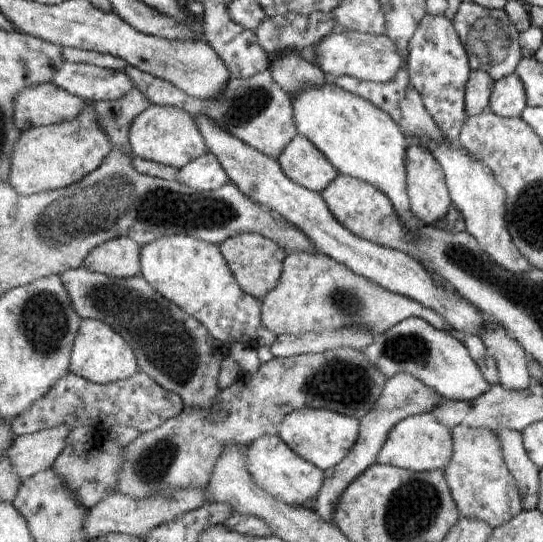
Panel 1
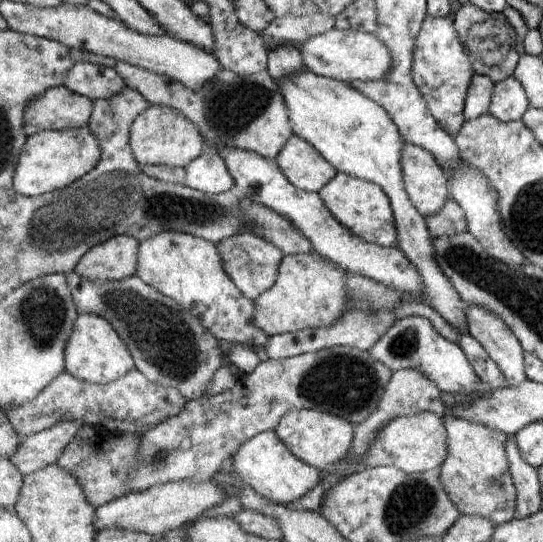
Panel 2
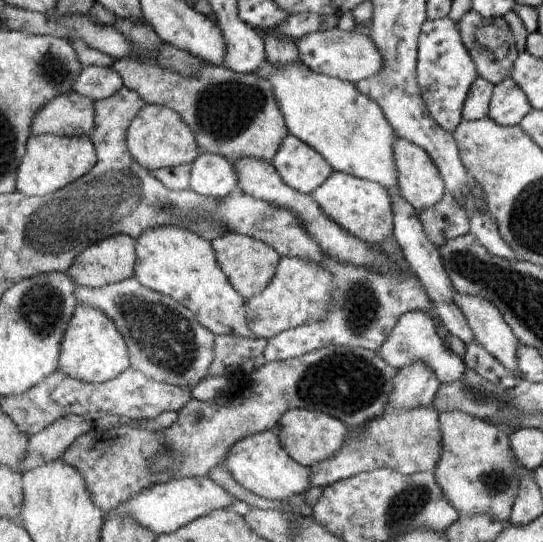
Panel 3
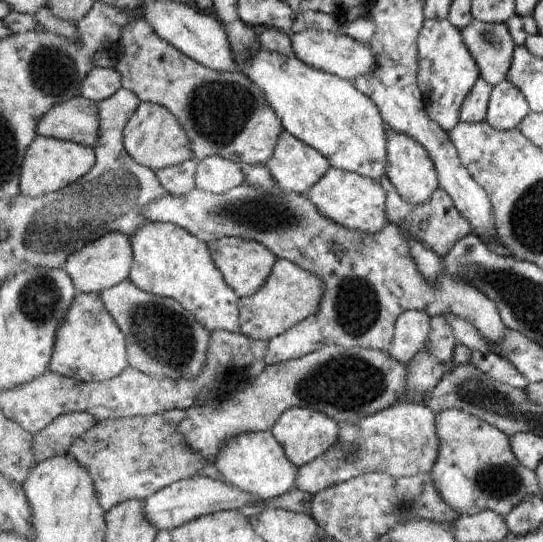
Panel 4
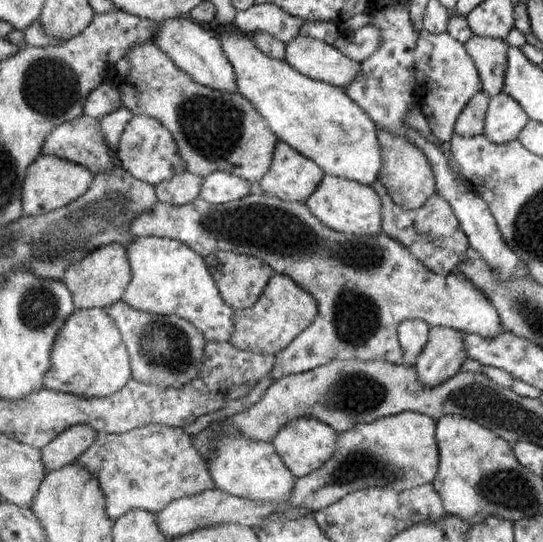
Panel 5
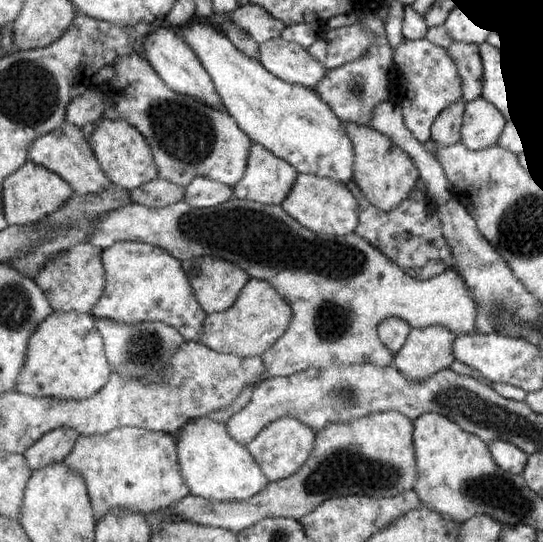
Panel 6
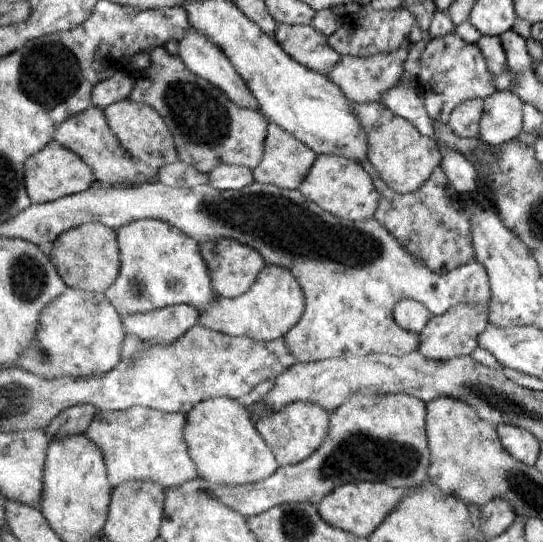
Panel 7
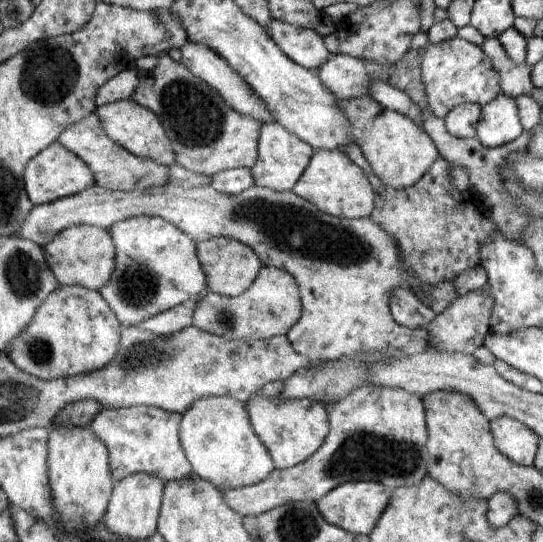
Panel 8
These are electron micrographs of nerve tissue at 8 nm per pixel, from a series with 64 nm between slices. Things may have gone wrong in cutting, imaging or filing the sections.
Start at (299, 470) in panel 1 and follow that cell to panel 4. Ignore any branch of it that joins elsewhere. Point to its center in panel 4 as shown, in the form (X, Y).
(254, 461)

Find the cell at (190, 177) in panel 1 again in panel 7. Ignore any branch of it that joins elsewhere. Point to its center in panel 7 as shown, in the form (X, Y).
(225, 177)

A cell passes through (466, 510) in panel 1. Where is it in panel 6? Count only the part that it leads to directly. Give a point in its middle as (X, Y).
(456, 476)

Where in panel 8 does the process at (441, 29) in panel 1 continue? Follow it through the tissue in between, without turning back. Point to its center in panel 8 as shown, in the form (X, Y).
(457, 72)

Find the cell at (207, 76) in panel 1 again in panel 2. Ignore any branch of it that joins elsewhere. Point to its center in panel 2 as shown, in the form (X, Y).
(84, 30)

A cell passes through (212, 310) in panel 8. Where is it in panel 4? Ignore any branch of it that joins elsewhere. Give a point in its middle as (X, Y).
(292, 294)

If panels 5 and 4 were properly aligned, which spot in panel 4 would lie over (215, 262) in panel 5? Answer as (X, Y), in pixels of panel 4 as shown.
(214, 249)

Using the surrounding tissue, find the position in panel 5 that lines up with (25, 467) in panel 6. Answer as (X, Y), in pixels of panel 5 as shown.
(44, 462)

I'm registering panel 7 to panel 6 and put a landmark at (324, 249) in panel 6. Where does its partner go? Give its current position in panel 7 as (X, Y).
(344, 234)

